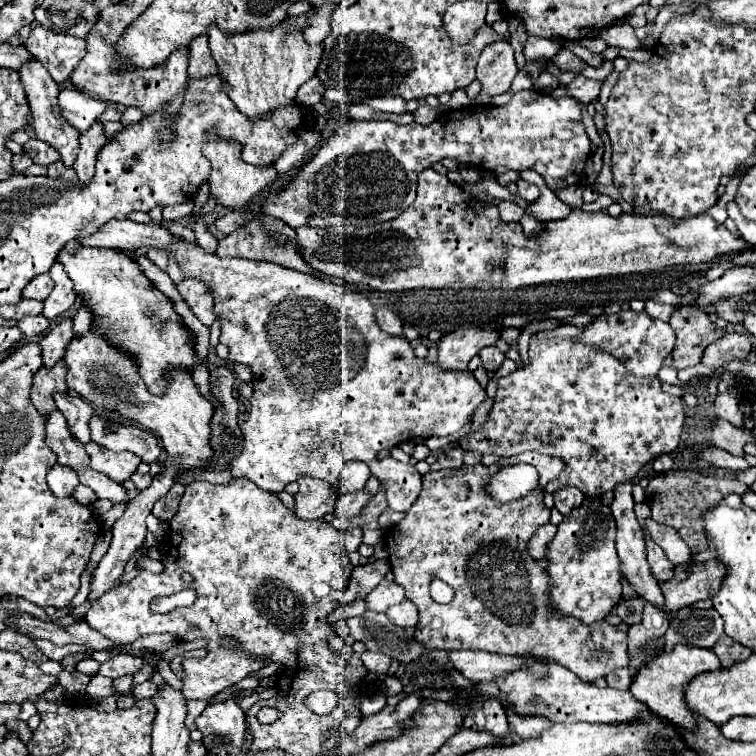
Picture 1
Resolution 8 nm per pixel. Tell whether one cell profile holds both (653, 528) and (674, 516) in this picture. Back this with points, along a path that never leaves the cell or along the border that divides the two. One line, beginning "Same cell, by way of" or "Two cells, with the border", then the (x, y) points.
Two cells, with the border (651, 519), (657, 523), (664, 524), (664, 526), (676, 529), (682, 540), (691, 548), (693, 555)

